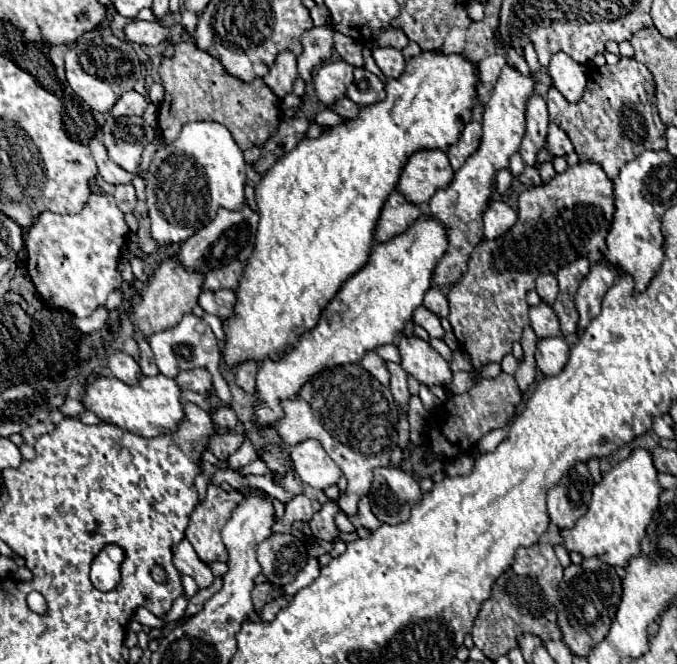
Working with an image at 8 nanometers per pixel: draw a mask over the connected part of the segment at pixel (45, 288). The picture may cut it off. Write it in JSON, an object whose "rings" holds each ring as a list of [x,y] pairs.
{"rings":[[[91,193],[89,201],[77,215],[43,211],[27,235],[29,275],[39,295],[47,303],[71,311],[75,317],[89,317],[107,301],[111,291],[121,287],[117,261],[125,233],[127,225],[123,221],[123,213],[115,205],[113,195]]]}

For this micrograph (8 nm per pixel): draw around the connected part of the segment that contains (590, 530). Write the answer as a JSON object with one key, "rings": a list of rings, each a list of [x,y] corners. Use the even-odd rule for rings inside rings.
{"rings":[[[635,449],[631,457],[617,463],[593,487],[587,513],[579,517],[571,529],[557,529],[561,535],[561,545],[567,551],[581,553],[585,559],[599,557],[607,565],[625,567],[629,557],[639,555],[639,539],[643,539],[647,523],[651,521],[651,515],[659,503],[659,493],[661,487],[657,483],[651,453],[645,449]]]}

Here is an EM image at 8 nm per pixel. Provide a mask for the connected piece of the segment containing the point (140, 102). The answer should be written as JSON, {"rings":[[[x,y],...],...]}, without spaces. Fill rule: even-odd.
{"rings":[[[127,91],[109,109],[109,115],[113,115],[113,117],[121,117],[121,115],[143,115],[145,107],[147,107],[147,99],[143,95],[139,95],[137,91]]]}

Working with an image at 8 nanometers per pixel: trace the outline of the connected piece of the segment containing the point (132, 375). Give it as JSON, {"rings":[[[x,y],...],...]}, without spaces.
{"rings":[[[113,351],[109,355],[107,367],[111,369],[111,373],[121,379],[123,383],[135,383],[135,379],[139,379],[139,365],[135,363],[135,359],[123,351]]]}

